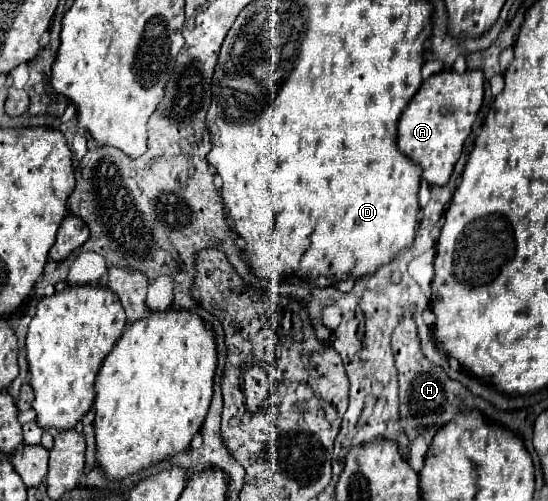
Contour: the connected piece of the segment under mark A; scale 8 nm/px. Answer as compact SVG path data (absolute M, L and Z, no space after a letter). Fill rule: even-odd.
M443 69L425 79L399 119L399 149L417 161L423 169L423 179L429 185L447 185L457 159L461 157L463 143L471 133L477 111L483 103L485 75L481 69L457 73Z

